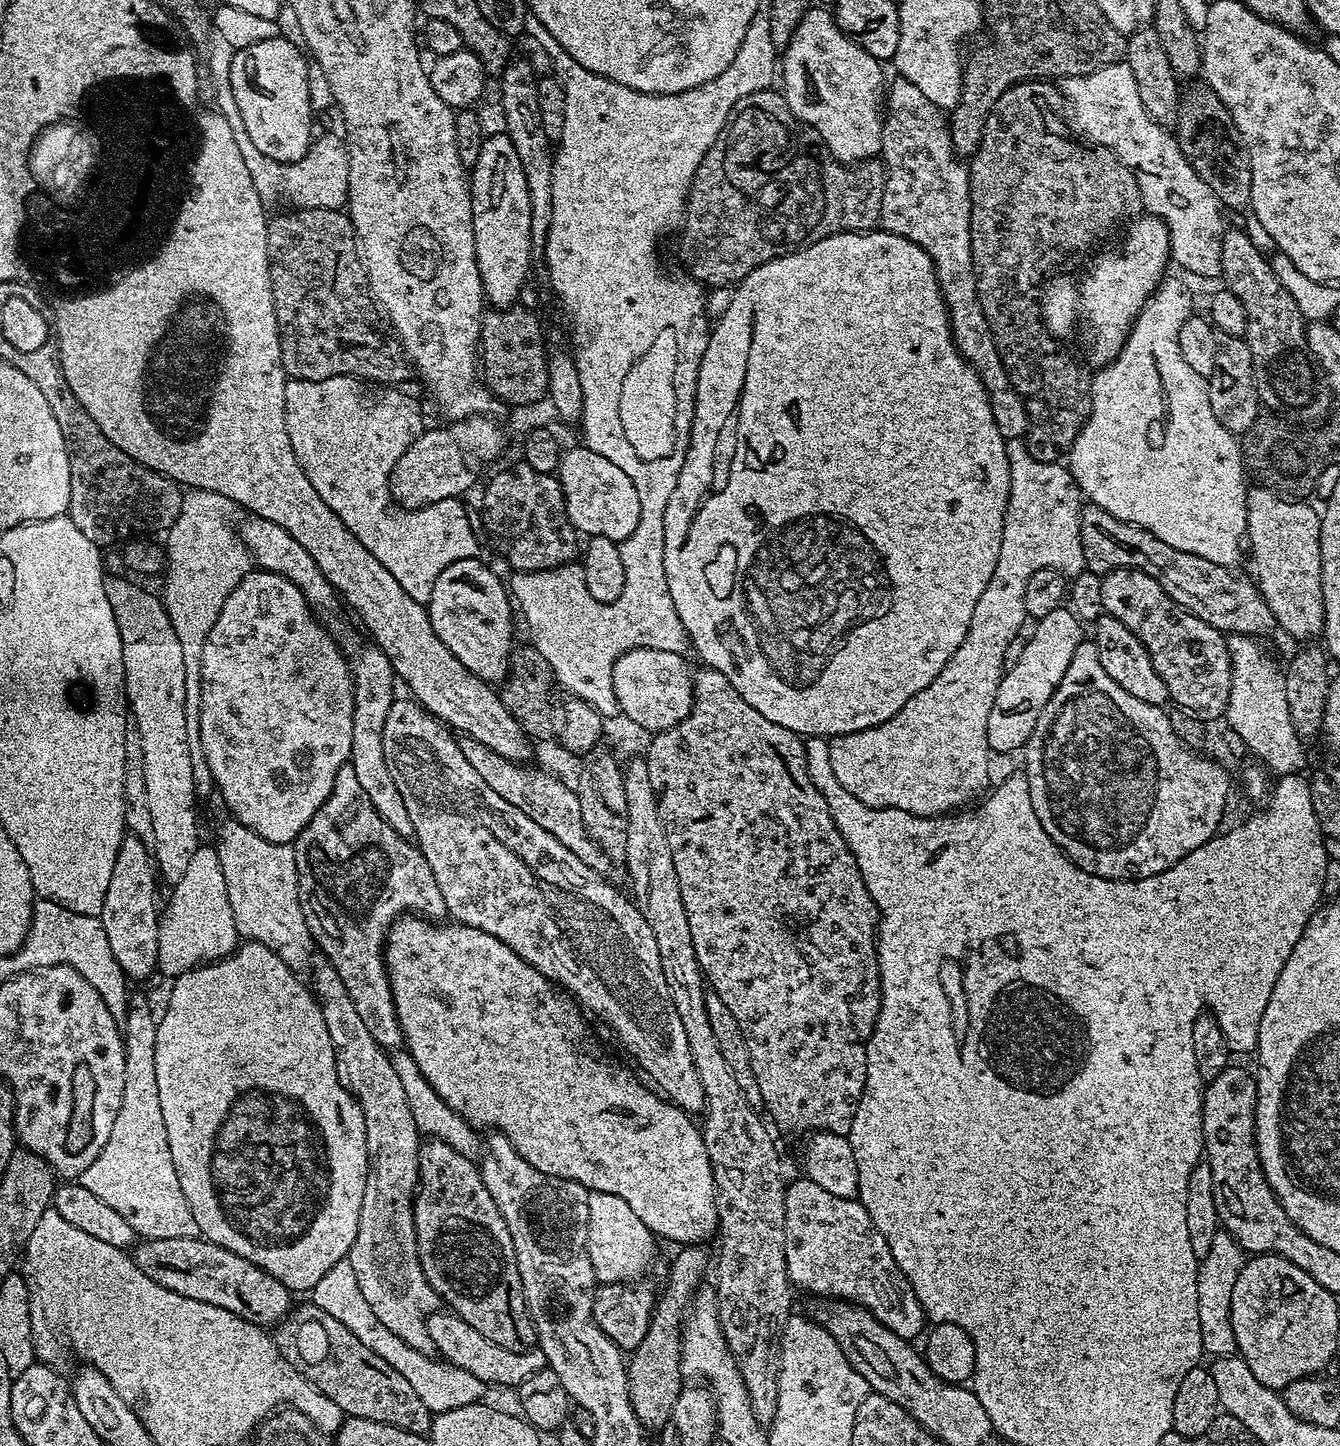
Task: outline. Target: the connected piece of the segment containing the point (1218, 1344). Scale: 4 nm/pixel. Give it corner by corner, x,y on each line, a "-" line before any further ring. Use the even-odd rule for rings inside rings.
1218,1230
1210,1245
1210,1254
1199,1265
1198,1282
1198,1322
1202,1330
1204,1352
1211,1357
1237,1355
1234,1326
1230,1322
1230,1298
1234,1294
1234,1282
1242,1274
1246,1253
1229,1232

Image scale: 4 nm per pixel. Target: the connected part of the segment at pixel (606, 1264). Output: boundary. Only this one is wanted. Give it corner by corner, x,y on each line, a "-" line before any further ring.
592,1192
588,1205
588,1253
597,1281
600,1284
639,1281
652,1260
652,1232
644,1225
642,1218
638,1218
638,1214
634,1214
634,1210
630,1210
630,1206
614,1194

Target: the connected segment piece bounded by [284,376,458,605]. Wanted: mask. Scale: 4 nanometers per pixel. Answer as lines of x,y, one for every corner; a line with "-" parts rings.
331,376
325,380
289,379
287,383
285,383
284,417
286,418
286,426
290,434
292,449
298,458
298,462
302,466
302,470
306,474
306,478
310,478
310,486
314,486
314,490
318,492
322,498
322,502
326,502
326,506
338,516
340,521
346,526
346,530
350,530
350,534
354,534
354,538
358,538
358,542
360,542
386,570
390,570
390,574
394,576
395,581
398,582
398,586
402,586
402,590
406,590
406,594
410,594
410,598
414,598
422,605
427,605
428,596
434,590
434,582
438,578
438,574
442,574
442,570
446,570
446,566
458,562
456,558
456,520
452,520
452,504
443,504
442,501
439,500
433,504
427,504
425,508
417,508
409,511
407,513
408,521
405,522
404,529
400,532
399,514
401,515
401,513
390,503
388,479
392,476
392,471
402,451
402,443
400,444
400,440
404,440
403,442
411,442
415,440
422,431
420,412
414,405
407,404
406,401
399,400
396,396
390,397
389,400
376,400
373,404
360,404
360,396
356,393
352,384
353,381
346,376

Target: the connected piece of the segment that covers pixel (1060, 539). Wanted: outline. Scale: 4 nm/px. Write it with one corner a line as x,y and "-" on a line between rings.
1009,440
1006,447
1008,465
1012,469
998,562
986,590
982,590
982,598
978,598
978,606
974,606
974,618
970,618
970,626
962,646
958,646
950,662
942,666
938,678
934,678
934,682
930,682
930,686
926,686
918,694
914,694
914,698
910,698
910,702
906,702
906,706
902,706
902,710
898,710
894,718
876,728
851,732
845,736
833,736
828,740
830,770
834,770
834,778
838,778
838,782
842,782
842,786
850,790
850,794
854,794
854,798
871,808
897,808
912,816
931,818
964,806
959,804
966,803
987,782
988,756
990,757
988,719
994,706
994,698
998,694
1000,679
1006,671
1004,655
1007,654
1012,639
1019,634
1024,620
1026,621
1026,582
1030,574
1043,568
1080,568
1084,559
1083,539
1080,537
1082,493
1076,487
1076,479
1071,471
1060,462
1038,462
1021,441

